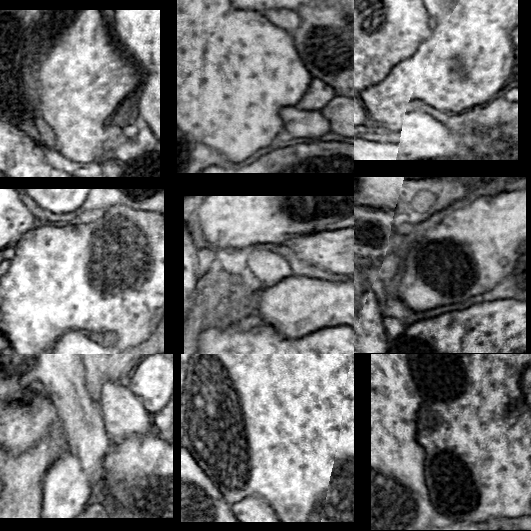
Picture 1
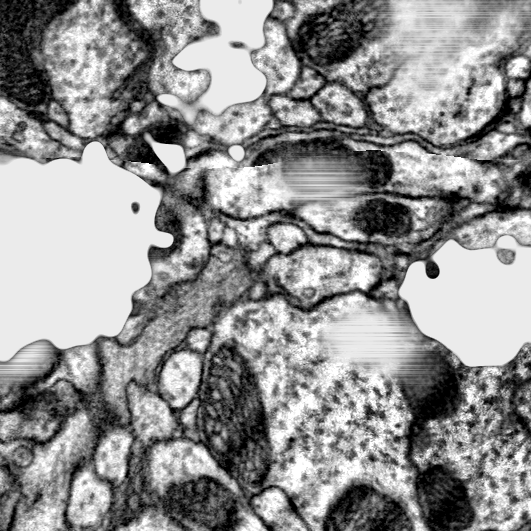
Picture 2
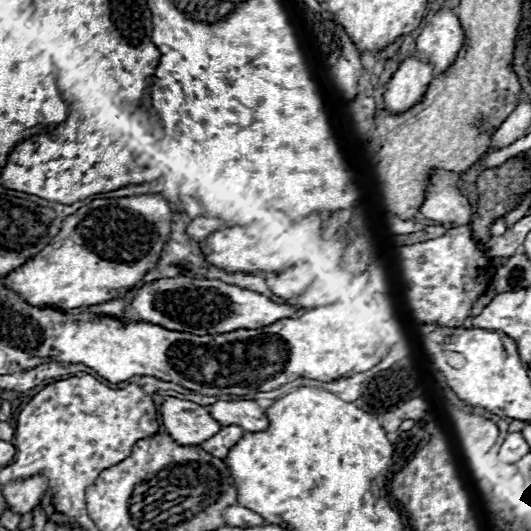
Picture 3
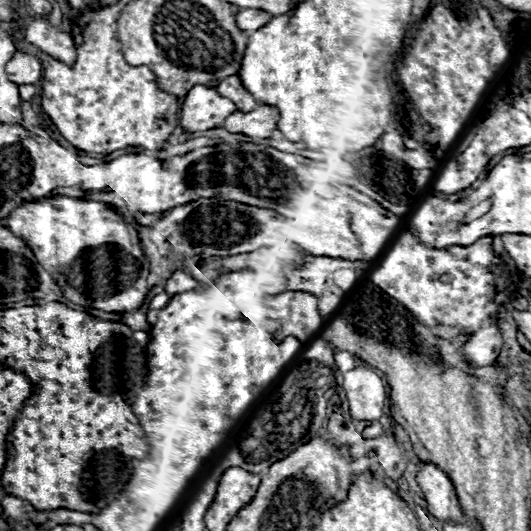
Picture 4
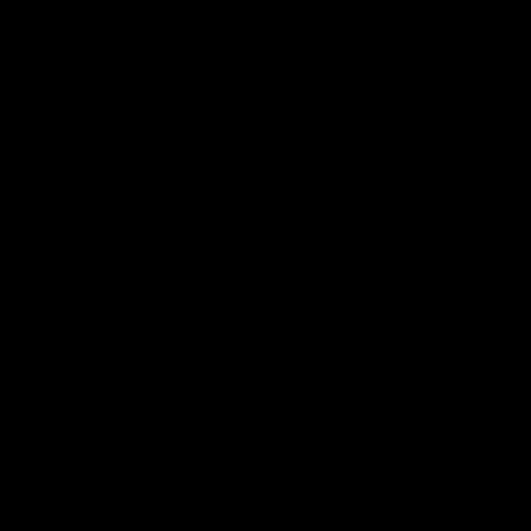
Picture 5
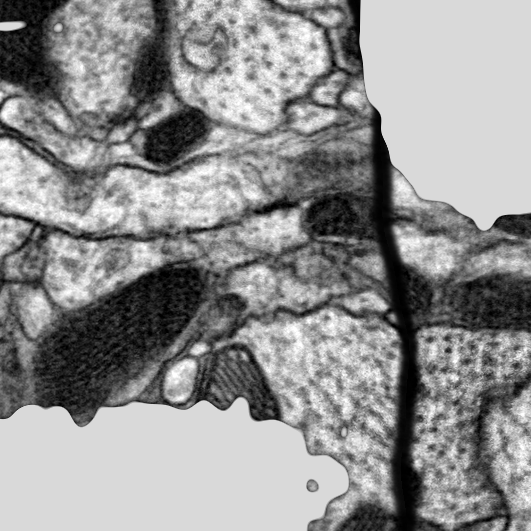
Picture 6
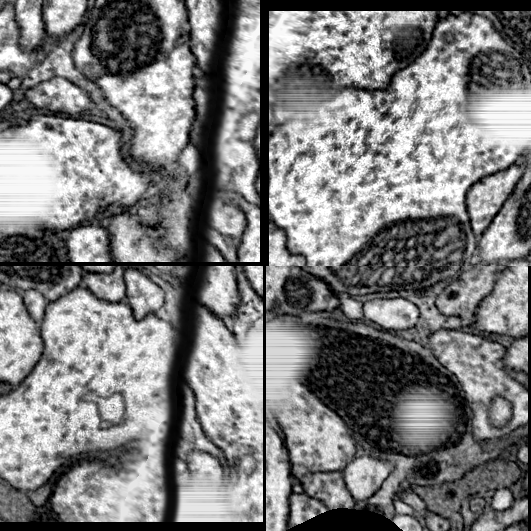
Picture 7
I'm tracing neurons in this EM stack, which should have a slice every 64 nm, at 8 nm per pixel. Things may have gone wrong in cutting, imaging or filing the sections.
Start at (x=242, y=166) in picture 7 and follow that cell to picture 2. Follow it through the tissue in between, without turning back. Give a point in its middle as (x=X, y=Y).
(x=389, y=289)

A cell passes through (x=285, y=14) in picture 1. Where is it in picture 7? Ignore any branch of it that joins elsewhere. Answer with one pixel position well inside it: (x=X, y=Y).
(x=35, y=302)

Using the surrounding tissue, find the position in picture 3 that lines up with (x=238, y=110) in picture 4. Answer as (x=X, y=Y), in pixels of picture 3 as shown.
(x=227, y=424)

